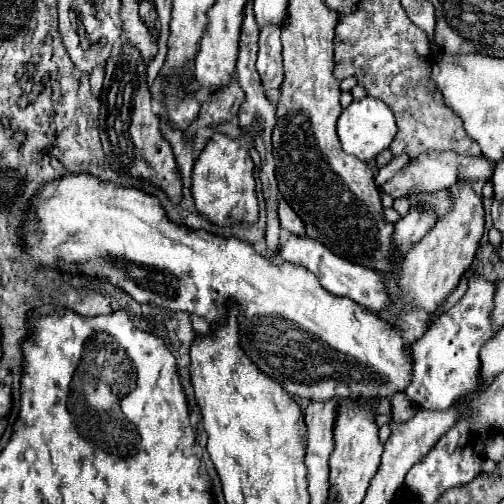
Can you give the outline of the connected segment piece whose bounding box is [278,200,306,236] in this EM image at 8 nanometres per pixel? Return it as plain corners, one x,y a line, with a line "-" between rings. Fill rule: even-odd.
280,200
278,216
280,216
280,226
282,226
284,230
288,230
290,234
296,234
296,236
304,236
304,234
306,234
302,220
296,216
296,212
288,206
286,200

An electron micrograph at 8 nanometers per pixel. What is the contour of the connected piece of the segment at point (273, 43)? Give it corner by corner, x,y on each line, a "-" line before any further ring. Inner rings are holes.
266,26
260,30
260,50
256,70
262,78
262,86
270,98
280,88
284,80
284,66
282,66
282,42
280,42
280,28

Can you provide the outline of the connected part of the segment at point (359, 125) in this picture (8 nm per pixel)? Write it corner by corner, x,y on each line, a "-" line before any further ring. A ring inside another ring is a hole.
366,96
364,100
354,100
348,108
342,110
338,118
338,138
342,150
364,162
370,162
382,150
386,150
394,140
394,136
396,136
396,120
392,116
392,110
384,102
370,96

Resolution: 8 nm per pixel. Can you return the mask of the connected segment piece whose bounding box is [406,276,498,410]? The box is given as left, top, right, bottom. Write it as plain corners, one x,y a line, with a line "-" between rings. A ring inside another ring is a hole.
472,276
468,280
468,290
460,298
460,302
454,304
446,314
438,316
434,320
434,324
426,330
426,334
410,346
412,348
412,360
414,360
414,374
412,374
412,384
406,388
406,394
420,408
446,410
460,396
480,388
480,384
478,384
478,380
480,380
480,376
478,376
480,374
478,352
480,352
482,344
486,344
486,340
490,340
494,336
494,332
498,332
498,330
492,328
492,324
488,324
488,312
492,310
492,296
494,296
494,284
490,284
482,276

